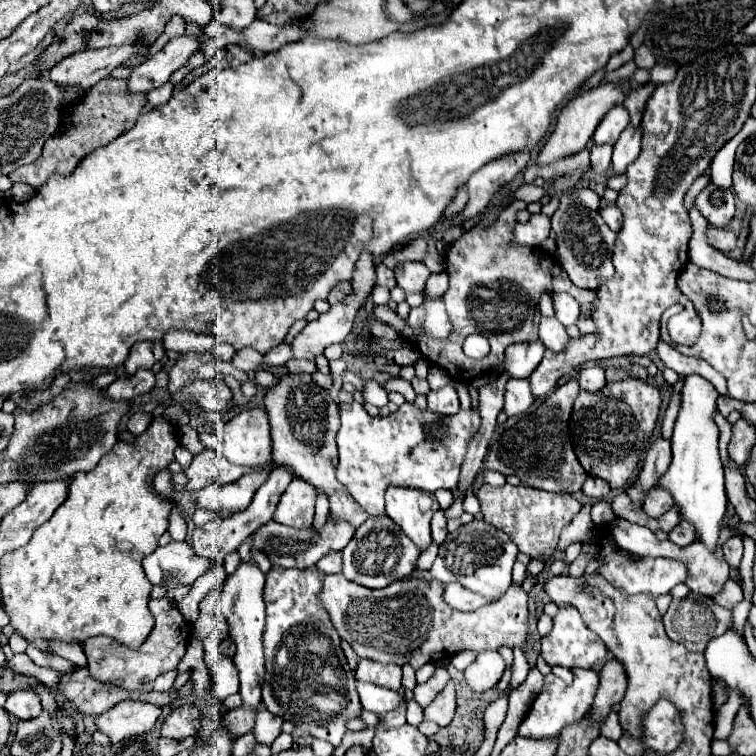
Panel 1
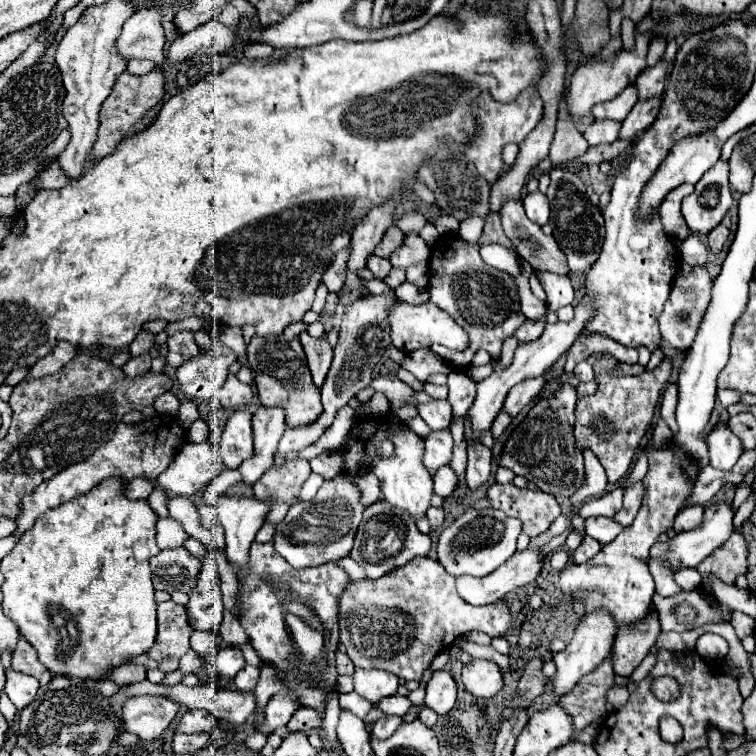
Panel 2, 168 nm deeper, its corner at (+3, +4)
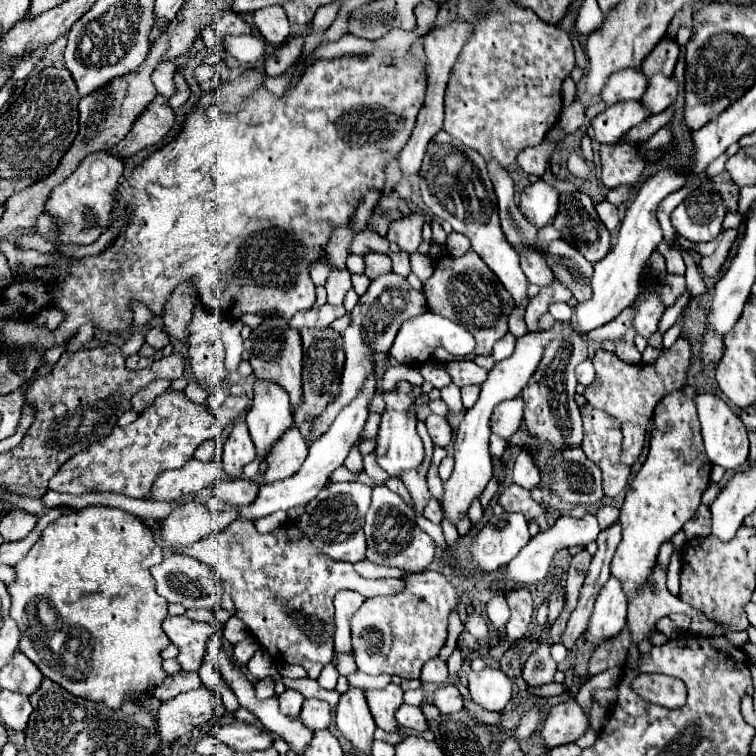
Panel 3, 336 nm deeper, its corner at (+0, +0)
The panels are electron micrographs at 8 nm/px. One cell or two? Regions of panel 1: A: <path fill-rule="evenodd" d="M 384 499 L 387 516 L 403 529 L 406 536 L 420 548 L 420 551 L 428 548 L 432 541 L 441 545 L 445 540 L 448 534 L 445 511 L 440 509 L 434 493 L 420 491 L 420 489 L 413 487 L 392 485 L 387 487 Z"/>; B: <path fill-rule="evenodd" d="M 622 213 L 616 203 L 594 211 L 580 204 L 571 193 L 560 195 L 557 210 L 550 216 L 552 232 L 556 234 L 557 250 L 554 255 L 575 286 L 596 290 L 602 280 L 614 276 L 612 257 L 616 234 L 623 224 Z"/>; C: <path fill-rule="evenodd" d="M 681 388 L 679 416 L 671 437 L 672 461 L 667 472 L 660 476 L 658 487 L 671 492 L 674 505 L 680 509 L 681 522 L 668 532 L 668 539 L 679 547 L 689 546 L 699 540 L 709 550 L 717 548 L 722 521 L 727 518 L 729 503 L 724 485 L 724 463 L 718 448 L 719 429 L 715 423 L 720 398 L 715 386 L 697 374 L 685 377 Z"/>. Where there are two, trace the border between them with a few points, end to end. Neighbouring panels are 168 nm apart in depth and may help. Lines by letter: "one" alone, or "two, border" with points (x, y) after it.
A: two, border (440, 509), (430, 519), (429, 528), (432, 540)
B: two, border (596, 211), (604, 222), (615, 234)
C: two, border (682, 519), (684, 518), (695, 529), (698, 539)

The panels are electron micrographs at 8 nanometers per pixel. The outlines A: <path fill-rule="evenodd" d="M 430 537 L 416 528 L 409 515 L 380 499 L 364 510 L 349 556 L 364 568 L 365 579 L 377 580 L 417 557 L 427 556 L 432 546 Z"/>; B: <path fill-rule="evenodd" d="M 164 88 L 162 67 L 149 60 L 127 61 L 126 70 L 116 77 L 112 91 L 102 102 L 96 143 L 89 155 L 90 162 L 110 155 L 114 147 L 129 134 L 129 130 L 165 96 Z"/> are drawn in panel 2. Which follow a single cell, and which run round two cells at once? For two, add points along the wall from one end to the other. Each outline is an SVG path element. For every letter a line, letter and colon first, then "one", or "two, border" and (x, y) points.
A: one
B: two, border (157, 66), (154, 66), (142, 75), (134, 75), (124, 71)

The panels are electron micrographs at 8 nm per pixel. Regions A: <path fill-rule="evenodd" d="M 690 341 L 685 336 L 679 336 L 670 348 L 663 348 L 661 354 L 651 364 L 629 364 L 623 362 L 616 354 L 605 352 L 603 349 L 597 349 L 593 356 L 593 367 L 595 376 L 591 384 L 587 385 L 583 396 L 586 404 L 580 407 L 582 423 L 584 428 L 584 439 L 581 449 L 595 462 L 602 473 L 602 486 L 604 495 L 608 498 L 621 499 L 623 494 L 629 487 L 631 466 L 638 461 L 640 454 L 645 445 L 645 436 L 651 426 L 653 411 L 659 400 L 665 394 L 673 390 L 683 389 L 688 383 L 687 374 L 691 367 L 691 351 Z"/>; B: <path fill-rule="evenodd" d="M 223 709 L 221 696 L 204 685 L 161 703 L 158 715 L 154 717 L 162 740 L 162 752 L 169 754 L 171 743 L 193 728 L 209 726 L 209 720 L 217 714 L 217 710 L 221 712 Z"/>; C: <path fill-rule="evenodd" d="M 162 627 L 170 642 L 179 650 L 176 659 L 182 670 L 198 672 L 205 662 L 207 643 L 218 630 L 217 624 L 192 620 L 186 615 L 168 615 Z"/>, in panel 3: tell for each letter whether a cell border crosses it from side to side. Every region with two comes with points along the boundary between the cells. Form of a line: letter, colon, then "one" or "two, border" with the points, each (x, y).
A: two, border (586, 403), (605, 411), (618, 421), (622, 436), (621, 460), (630, 466)
B: one
C: one

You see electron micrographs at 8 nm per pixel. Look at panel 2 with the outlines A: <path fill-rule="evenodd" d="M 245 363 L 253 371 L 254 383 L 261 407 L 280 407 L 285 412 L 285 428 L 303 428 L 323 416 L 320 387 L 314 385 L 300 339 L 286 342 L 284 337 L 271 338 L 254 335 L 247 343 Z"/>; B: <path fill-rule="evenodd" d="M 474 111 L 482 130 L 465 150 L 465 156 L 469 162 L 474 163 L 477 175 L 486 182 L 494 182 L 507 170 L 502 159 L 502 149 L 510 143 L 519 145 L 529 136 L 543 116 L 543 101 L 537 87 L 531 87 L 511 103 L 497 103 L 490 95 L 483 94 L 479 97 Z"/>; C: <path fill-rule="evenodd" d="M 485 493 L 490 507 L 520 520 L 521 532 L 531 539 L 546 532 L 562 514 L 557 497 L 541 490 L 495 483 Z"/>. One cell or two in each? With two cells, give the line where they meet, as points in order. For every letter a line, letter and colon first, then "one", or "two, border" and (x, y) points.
A: one
B: one
C: one

